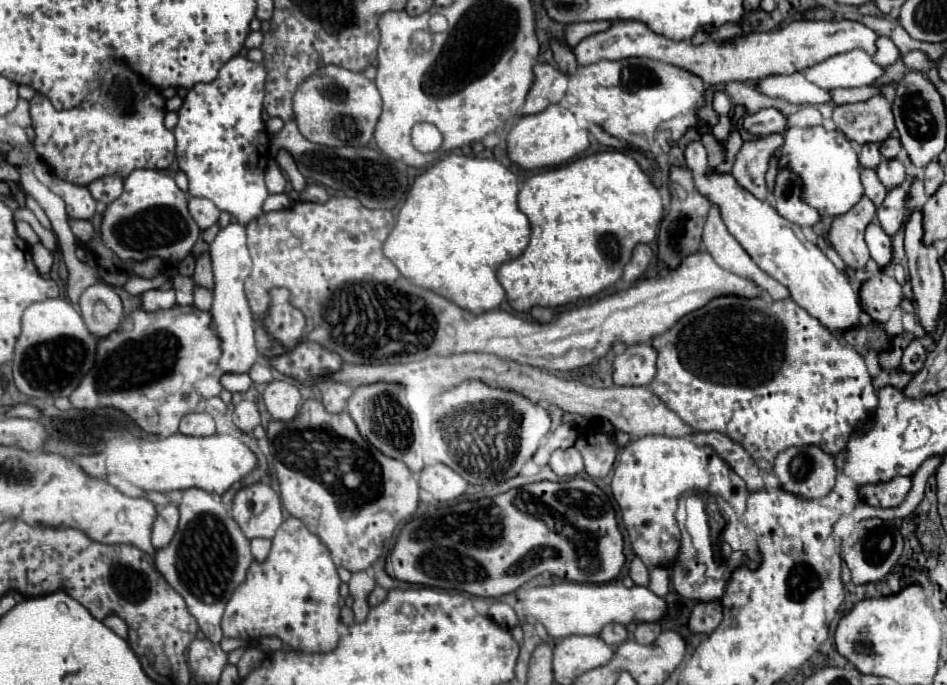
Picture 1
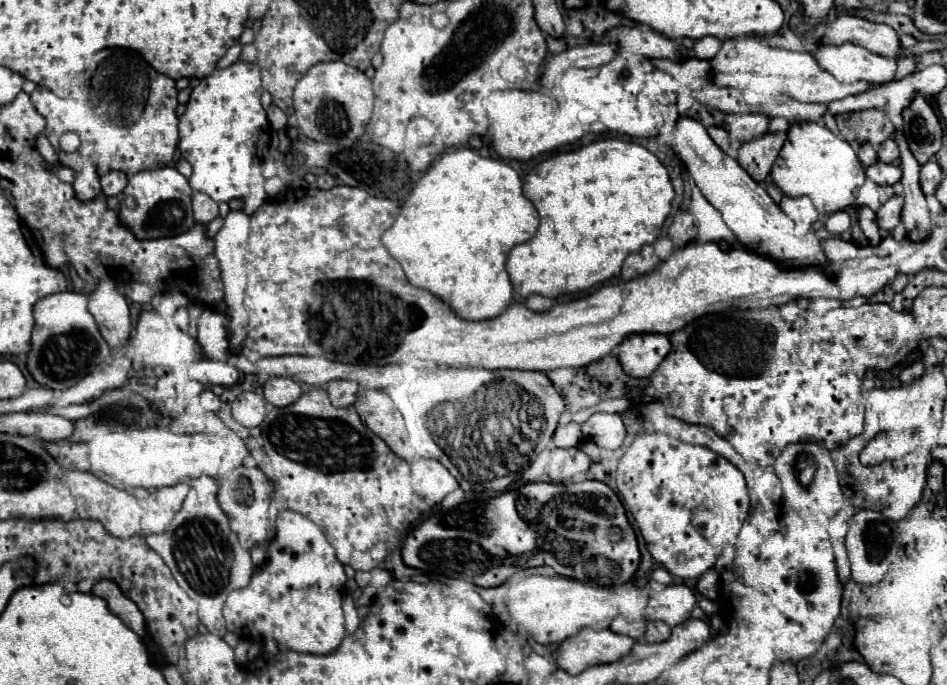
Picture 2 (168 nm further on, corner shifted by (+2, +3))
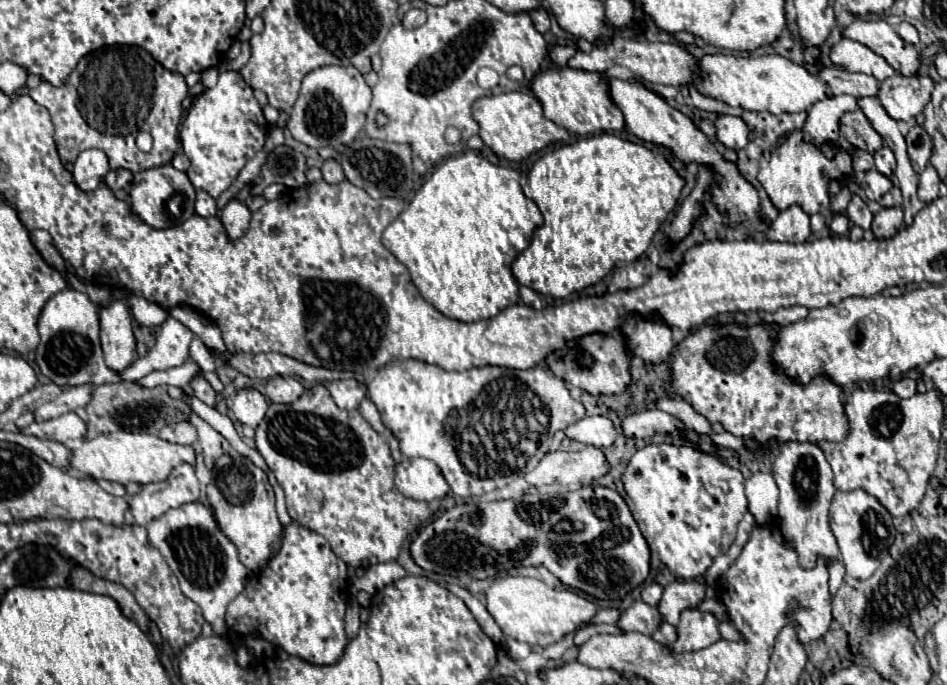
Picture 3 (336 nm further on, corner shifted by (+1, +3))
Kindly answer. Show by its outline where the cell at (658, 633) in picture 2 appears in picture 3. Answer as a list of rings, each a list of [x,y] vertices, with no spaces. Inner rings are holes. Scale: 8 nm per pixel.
[[[663,622],[663,624],[659,626],[659,630],[653,634],[653,638],[655,638],[657,642],[661,642],[663,646],[673,646],[673,642],[677,640],[677,630],[675,630],[675,626]]]

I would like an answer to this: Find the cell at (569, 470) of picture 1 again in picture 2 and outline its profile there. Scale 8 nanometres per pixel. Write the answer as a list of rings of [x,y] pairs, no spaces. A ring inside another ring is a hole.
[[[554,448],[552,460],[548,464],[548,474],[554,482],[568,482],[574,478],[582,478],[582,474],[588,470],[590,460],[588,456],[578,448]]]

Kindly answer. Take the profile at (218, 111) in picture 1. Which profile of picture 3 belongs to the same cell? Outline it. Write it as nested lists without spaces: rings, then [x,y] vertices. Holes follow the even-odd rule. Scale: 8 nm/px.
[[[237,72],[219,74],[219,84],[195,98],[187,118],[181,124],[181,144],[191,162],[187,176],[197,190],[219,198],[227,190],[241,168],[265,146],[269,124],[261,112],[253,90],[241,82]]]

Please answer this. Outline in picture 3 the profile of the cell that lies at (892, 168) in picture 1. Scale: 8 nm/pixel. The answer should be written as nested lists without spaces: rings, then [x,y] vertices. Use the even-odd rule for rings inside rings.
[[[869,170],[869,172],[865,174],[863,190],[865,190],[865,194],[869,194],[869,196],[867,196],[869,200],[875,200],[875,202],[881,200],[881,196],[883,196],[885,192],[889,192],[891,186],[893,186],[891,180],[889,180],[887,176],[879,174],[877,170]]]

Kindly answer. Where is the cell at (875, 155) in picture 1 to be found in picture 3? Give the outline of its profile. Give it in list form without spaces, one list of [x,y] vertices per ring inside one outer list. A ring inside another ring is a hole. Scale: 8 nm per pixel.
[[[853,150],[851,158],[853,158],[853,170],[857,174],[863,174],[863,172],[873,168],[873,156],[869,152],[865,152],[865,150]]]

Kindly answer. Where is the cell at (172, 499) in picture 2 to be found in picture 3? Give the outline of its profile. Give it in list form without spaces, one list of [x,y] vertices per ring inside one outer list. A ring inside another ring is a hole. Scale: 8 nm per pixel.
[[[187,462],[171,470],[167,480],[151,482],[141,488],[141,492],[129,498],[129,512],[133,520],[147,526],[153,518],[161,516],[165,510],[179,508],[187,502],[197,502],[201,496],[199,480],[195,468]]]

